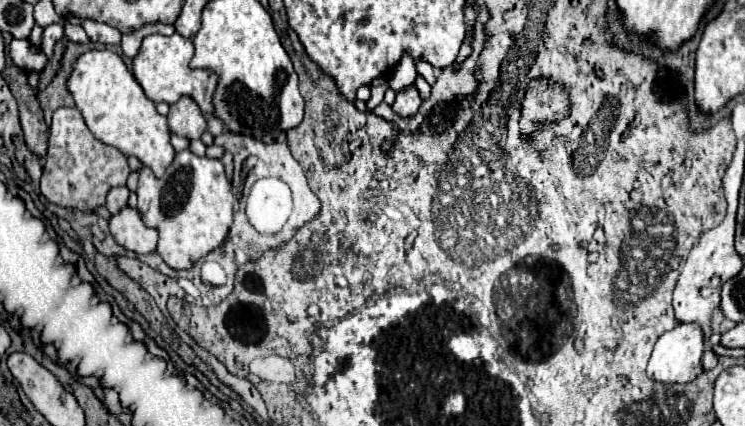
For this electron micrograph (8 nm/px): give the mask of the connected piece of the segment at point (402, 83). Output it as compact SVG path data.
M403 53L401 61L395 65L395 69L389 75L389 85L399 91L399 87L407 87L407 83L413 83L417 75L415 69L415 59L411 57L411 53Z

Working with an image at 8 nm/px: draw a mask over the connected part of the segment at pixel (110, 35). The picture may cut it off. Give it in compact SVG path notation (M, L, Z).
M67 15L67 19L69 19L71 23L79 23L79 25L87 31L87 35L89 35L91 41L109 43L109 45L119 45L119 43L121 43L121 33L119 33L115 27L107 25L107 23L97 23L97 21L91 21L91 19L79 21L79 19L75 19L73 15Z

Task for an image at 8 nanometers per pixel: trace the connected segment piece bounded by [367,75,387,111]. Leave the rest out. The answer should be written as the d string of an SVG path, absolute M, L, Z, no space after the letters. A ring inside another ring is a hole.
M379 75L373 83L371 83L371 99L367 101L367 109L375 109L381 101L383 101L383 95L385 95L385 89L387 89L387 79L383 75Z

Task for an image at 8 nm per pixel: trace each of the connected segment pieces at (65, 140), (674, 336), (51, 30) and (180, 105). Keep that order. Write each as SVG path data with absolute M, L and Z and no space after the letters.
M59 107L53 113L47 163L41 177L41 193L49 203L79 211L95 211L105 205L105 195L111 187L125 185L129 173L127 157L117 147L101 143L85 125L79 109Z
M679 323L675 329L663 333L655 343L655 349L647 365L647 375L649 379L661 383L689 383L703 371L701 365L703 351L705 351L703 329L697 323Z
M51 23L45 31L43 31L43 39L41 39L41 51L51 57L55 43L63 37L63 25L61 23Z
M181 97L177 103L173 103L167 121L173 133L183 135L187 139L199 139L207 127L207 121L199 111L199 105L191 97Z

